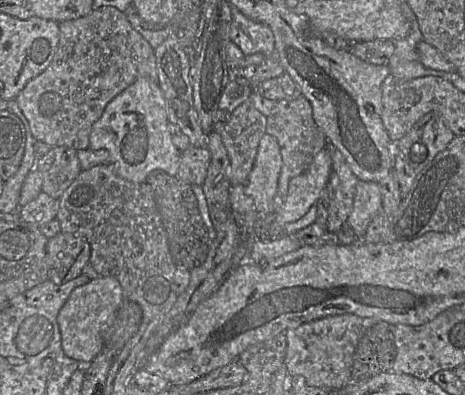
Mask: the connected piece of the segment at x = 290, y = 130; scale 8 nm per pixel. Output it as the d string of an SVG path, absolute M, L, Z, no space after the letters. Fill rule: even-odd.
M302 95L295 99L278 101L275 109L267 116L266 133L277 140L282 156L282 169L274 197L276 213L286 199L290 181L305 172L315 156L327 148L329 143L323 131L314 121L311 103Z

